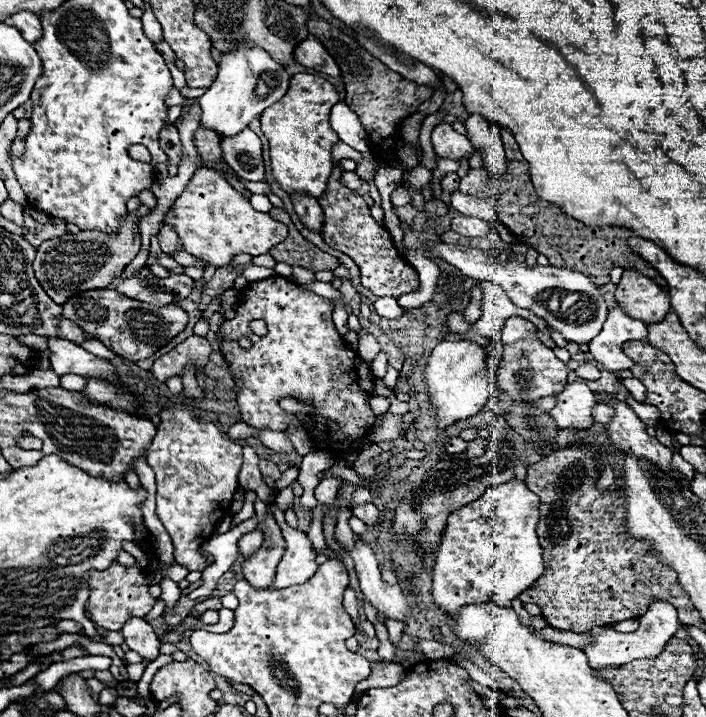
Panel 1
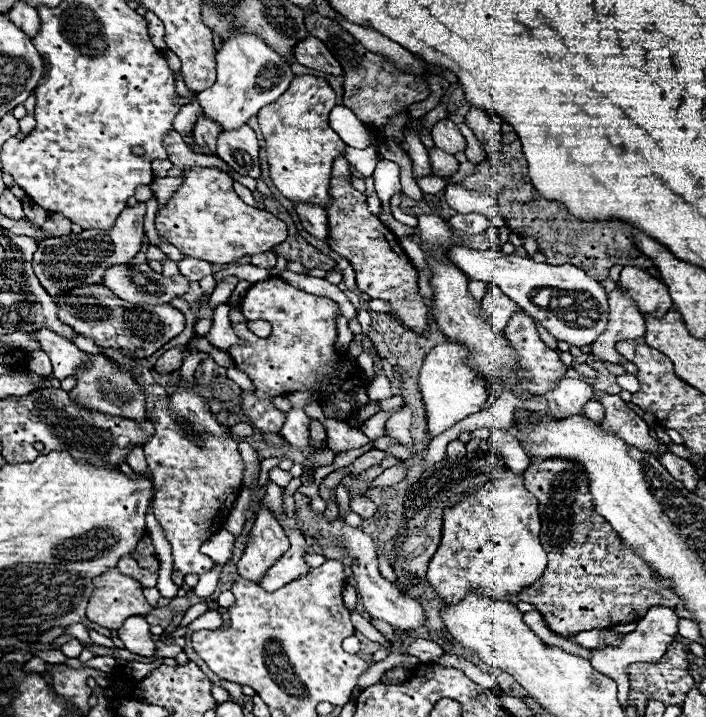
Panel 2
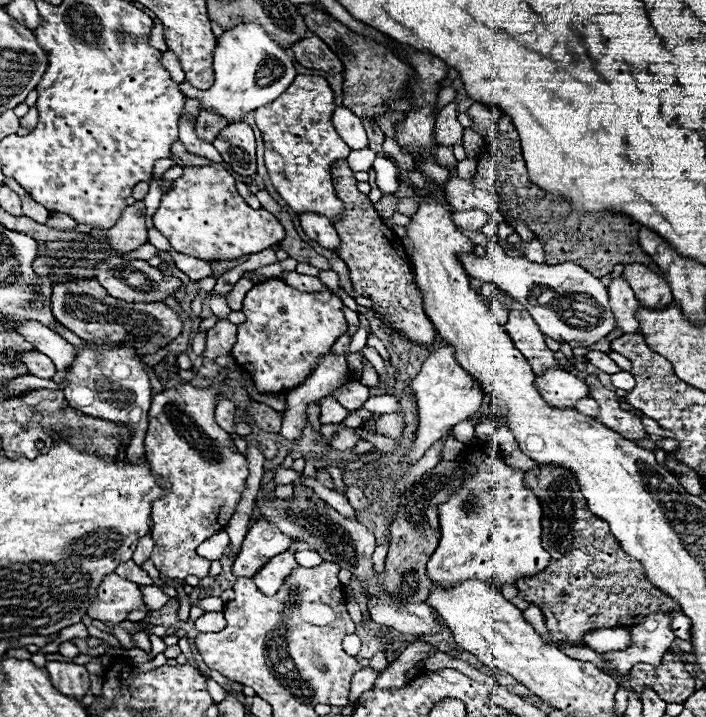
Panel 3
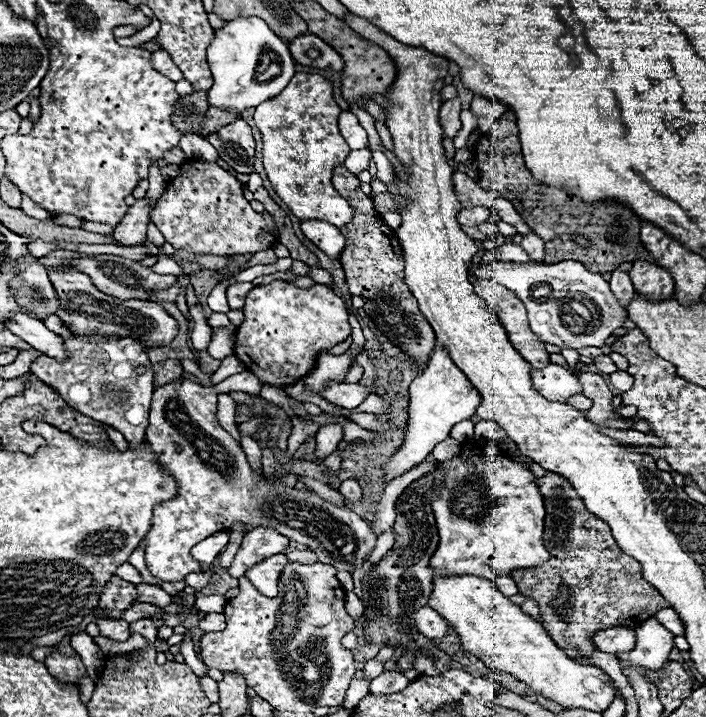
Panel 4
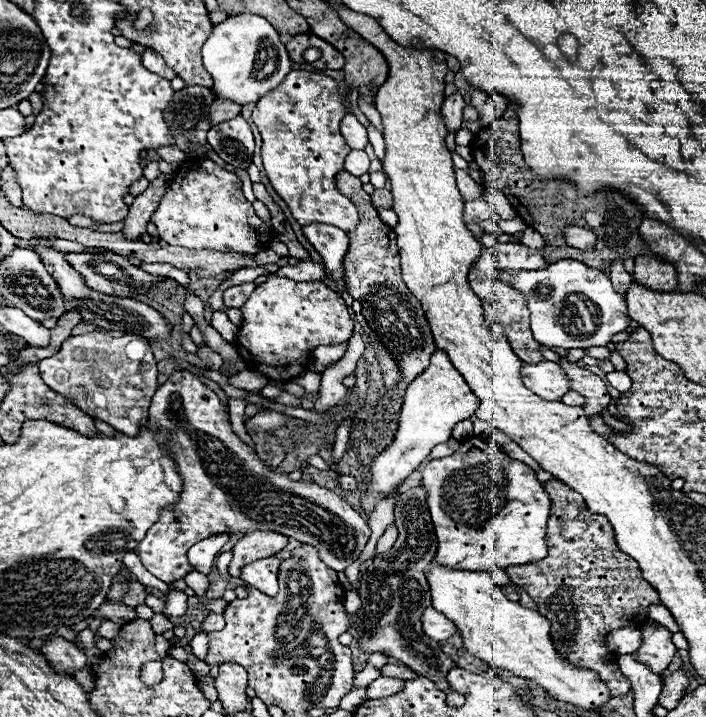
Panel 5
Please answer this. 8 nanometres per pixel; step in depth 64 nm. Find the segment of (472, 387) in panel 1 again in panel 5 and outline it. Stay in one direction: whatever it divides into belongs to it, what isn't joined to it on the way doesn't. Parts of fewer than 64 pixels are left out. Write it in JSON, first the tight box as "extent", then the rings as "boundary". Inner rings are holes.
{"extent":[360,350,478,516],"boundary":[[[436,350],[430,358],[430,366],[406,388],[402,408],[398,414],[398,430],[394,440],[374,456],[370,464],[370,482],[366,492],[360,498],[362,512],[368,516],[376,510],[376,506],[396,492],[398,486],[430,456],[430,450],[452,438],[452,428],[460,420],[468,420],[478,410],[478,400],[468,388],[466,380],[456,372],[446,352]]]}

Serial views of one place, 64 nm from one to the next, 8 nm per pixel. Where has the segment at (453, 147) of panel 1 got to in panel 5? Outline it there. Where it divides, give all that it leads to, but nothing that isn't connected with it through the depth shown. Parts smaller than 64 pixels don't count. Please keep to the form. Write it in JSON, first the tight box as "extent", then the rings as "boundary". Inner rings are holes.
{"extent":[442,92,466,132],"boundary":[[[456,92],[456,94],[452,94],[452,96],[448,96],[444,100],[444,104],[442,104],[442,118],[444,118],[444,122],[446,122],[446,126],[448,126],[450,132],[460,130],[464,106],[466,106],[466,102],[464,102],[464,98],[462,98],[460,92]]]}

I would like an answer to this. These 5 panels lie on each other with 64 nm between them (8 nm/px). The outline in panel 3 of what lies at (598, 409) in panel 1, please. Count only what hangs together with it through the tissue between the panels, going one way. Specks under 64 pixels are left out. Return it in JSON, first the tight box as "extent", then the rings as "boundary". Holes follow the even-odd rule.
{"extent":[576,398,598,416],"boundary":[[[580,398],[580,400],[576,402],[576,410],[580,410],[582,414],[588,414],[588,416],[596,416],[598,404],[596,404],[596,400],[592,400],[592,398]]]}

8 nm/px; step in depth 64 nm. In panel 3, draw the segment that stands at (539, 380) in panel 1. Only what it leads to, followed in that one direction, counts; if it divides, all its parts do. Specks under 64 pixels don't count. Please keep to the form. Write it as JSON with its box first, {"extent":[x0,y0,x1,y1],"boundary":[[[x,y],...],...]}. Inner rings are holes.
{"extent":[478,284,558,374],"boundary":[[[484,284],[478,294],[482,298],[498,298],[500,302],[504,302],[504,306],[508,308],[508,322],[504,324],[504,330],[512,338],[514,346],[526,356],[534,374],[540,374],[540,372],[546,372],[548,368],[558,366],[554,352],[546,348],[544,334],[536,328],[536,324],[532,324],[528,310],[520,302],[516,302],[512,296],[502,292],[496,284]]]}

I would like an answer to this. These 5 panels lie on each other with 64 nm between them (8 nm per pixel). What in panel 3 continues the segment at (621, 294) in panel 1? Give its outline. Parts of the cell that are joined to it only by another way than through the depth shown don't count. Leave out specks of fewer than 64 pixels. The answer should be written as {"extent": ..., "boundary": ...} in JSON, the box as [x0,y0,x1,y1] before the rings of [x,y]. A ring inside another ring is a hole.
{"extent":[622,264,674,308],"boundary":[[[628,264],[622,276],[632,286],[638,302],[646,308],[664,308],[664,304],[670,304],[674,300],[666,278],[658,272],[648,270],[644,264]]]}

